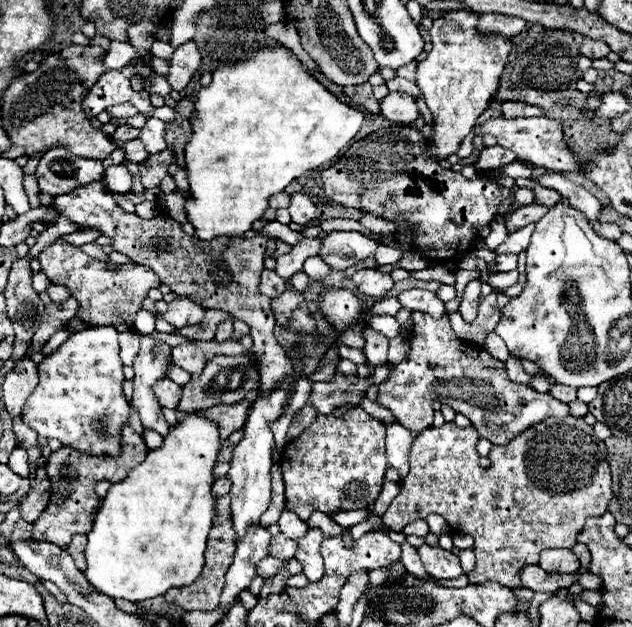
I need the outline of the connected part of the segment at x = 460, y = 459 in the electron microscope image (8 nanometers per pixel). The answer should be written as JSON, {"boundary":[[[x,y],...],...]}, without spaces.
{"boundary":[[[548,417],[512,439],[508,445],[494,445],[488,455],[492,459],[492,467],[484,469],[480,467],[480,455],[476,451],[478,439],[480,437],[474,425],[462,429],[456,423],[428,427],[418,433],[410,451],[410,473],[382,521],[392,531],[402,531],[414,519],[426,519],[432,513],[444,517],[454,531],[468,533],[476,543],[476,569],[468,575],[470,583],[478,585],[496,581],[514,589],[520,587],[520,569],[526,565],[536,565],[542,549],[574,547],[576,533],[580,533],[584,519],[588,515],[602,515],[608,509],[614,491],[606,445],[594,437],[594,429],[584,421],[584,417]]]}

